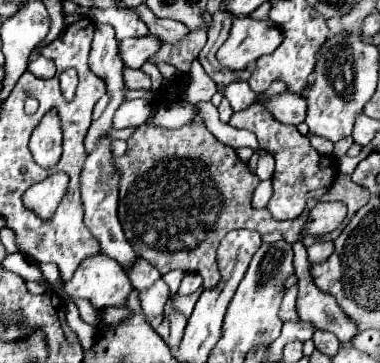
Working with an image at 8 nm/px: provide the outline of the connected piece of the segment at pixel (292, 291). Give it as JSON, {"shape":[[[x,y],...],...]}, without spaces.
{"shape":[[[294,285],[289,289],[286,289],[279,311],[279,317],[283,322],[299,320],[299,316],[296,311],[296,298],[298,294],[297,288],[298,285]]]}

